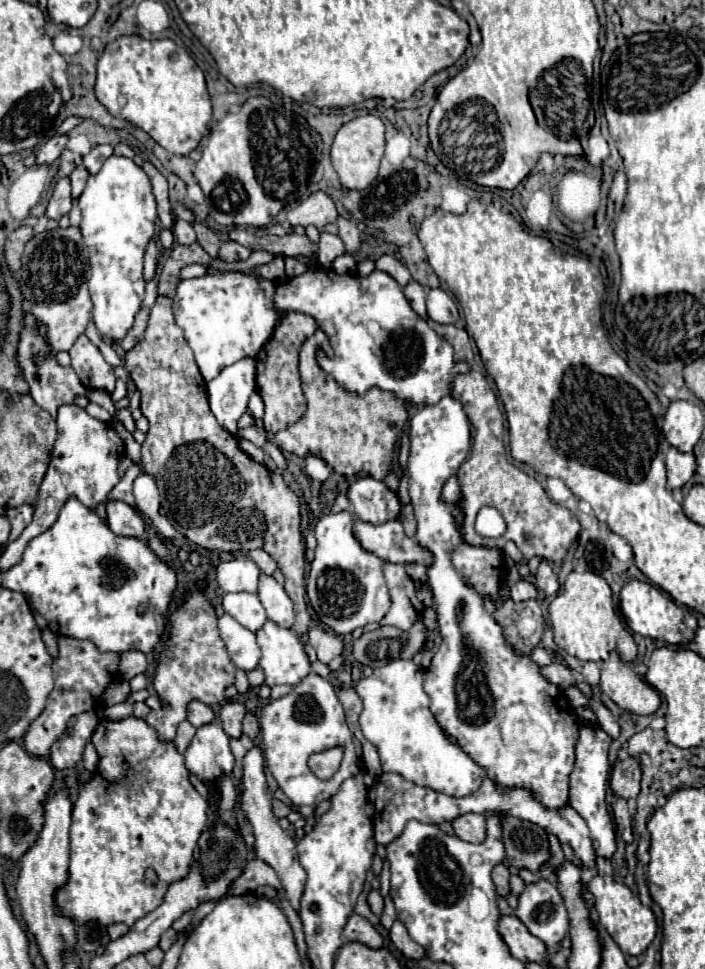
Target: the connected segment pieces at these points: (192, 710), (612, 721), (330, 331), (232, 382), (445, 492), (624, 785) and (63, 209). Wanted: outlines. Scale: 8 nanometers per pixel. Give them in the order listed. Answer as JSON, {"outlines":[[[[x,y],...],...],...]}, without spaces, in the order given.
{"outlines":[[[[192,701],[188,705],[188,721],[194,725],[194,727],[202,727],[202,725],[208,725],[216,719],[216,715],[212,713],[212,709],[200,701]]],[[[590,699],[590,707],[592,707],[592,711],[596,713],[598,727],[600,727],[602,731],[606,731],[612,739],[616,739],[616,737],[620,735],[620,727],[618,727],[618,723],[616,723],[616,717],[610,713],[610,709],[606,709],[602,703],[598,703],[598,701],[594,701],[594,699]]],[[[308,269],[302,275],[290,277],[288,281],[280,283],[276,287],[274,299],[272,299],[274,311],[278,313],[278,319],[282,319],[288,311],[306,313],[316,319],[316,325],[326,333],[330,339],[330,345],[334,349],[332,357],[332,371],[330,375],[334,381],[350,393],[364,395],[368,389],[378,387],[382,391],[390,391],[396,395],[396,399],[412,405],[434,405],[444,395],[450,395],[454,377],[461,371],[470,371],[466,362],[454,361],[454,349],[452,345],[432,331],[428,323],[410,307],[406,301],[402,287],[396,283],[396,279],[384,271],[372,271],[366,277],[360,275],[338,275],[332,269]]],[[[246,357],[222,369],[222,373],[206,385],[208,401],[218,423],[236,435],[238,419],[246,413],[248,397],[256,389],[256,361]]],[[[450,477],[442,489],[442,495],[440,499],[444,503],[458,503],[458,497],[460,497],[460,489],[458,489],[458,479],[456,477]]],[[[626,757],[614,765],[610,773],[610,789],[616,797],[626,801],[636,799],[640,793],[640,765],[634,757]]],[[[64,177],[56,183],[54,187],[54,193],[52,193],[52,199],[46,207],[46,215],[50,219],[60,219],[62,215],[66,215],[72,207],[72,195],[70,195],[70,179]]]]}

